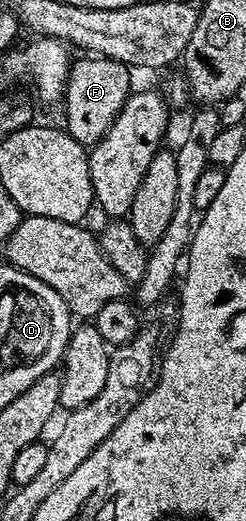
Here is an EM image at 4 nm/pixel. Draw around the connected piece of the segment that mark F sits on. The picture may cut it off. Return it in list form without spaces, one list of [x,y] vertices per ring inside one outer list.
[[[79,57],[72,61],[71,70],[67,74],[67,89],[61,99],[61,107],[67,113],[67,134],[90,148],[107,135],[109,128],[115,123],[115,117],[126,104],[127,97],[133,93],[132,71],[112,58]]]

